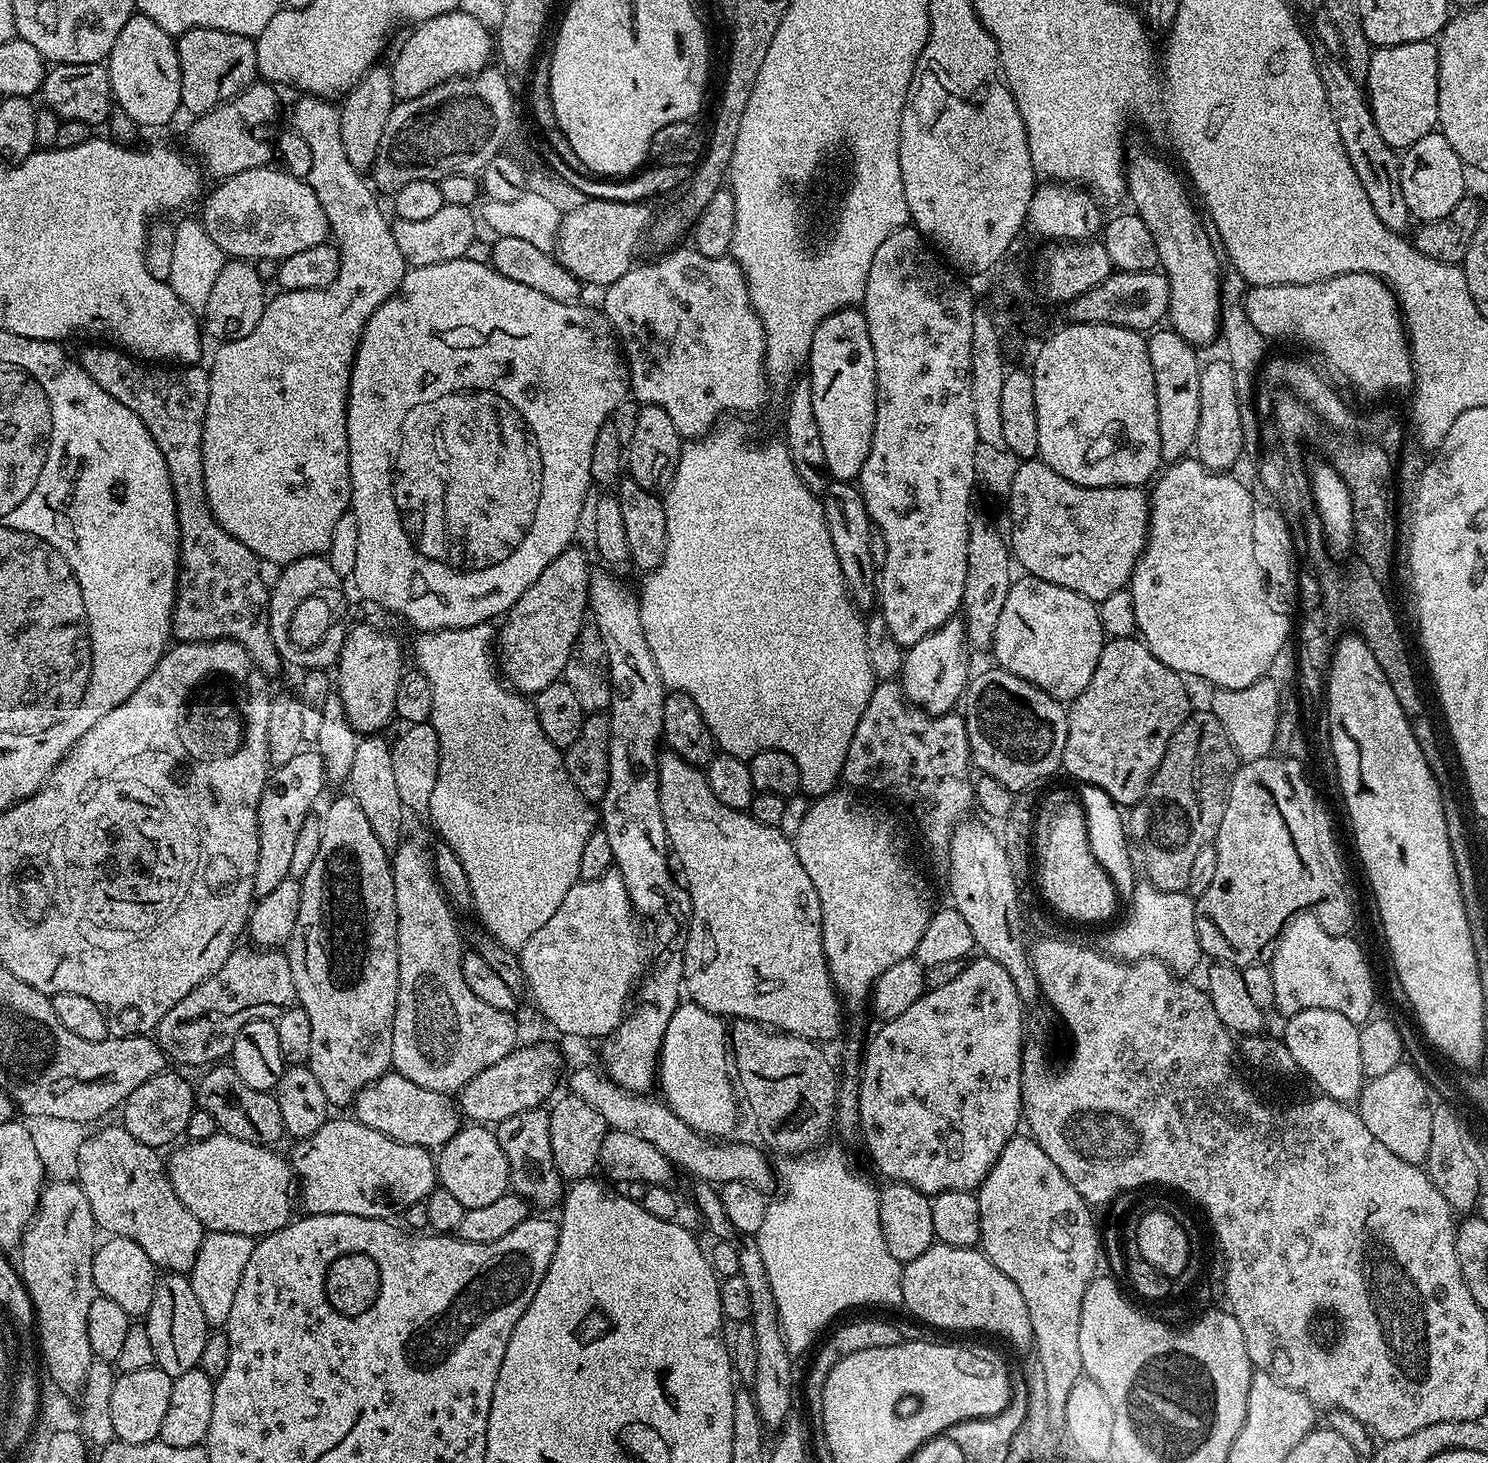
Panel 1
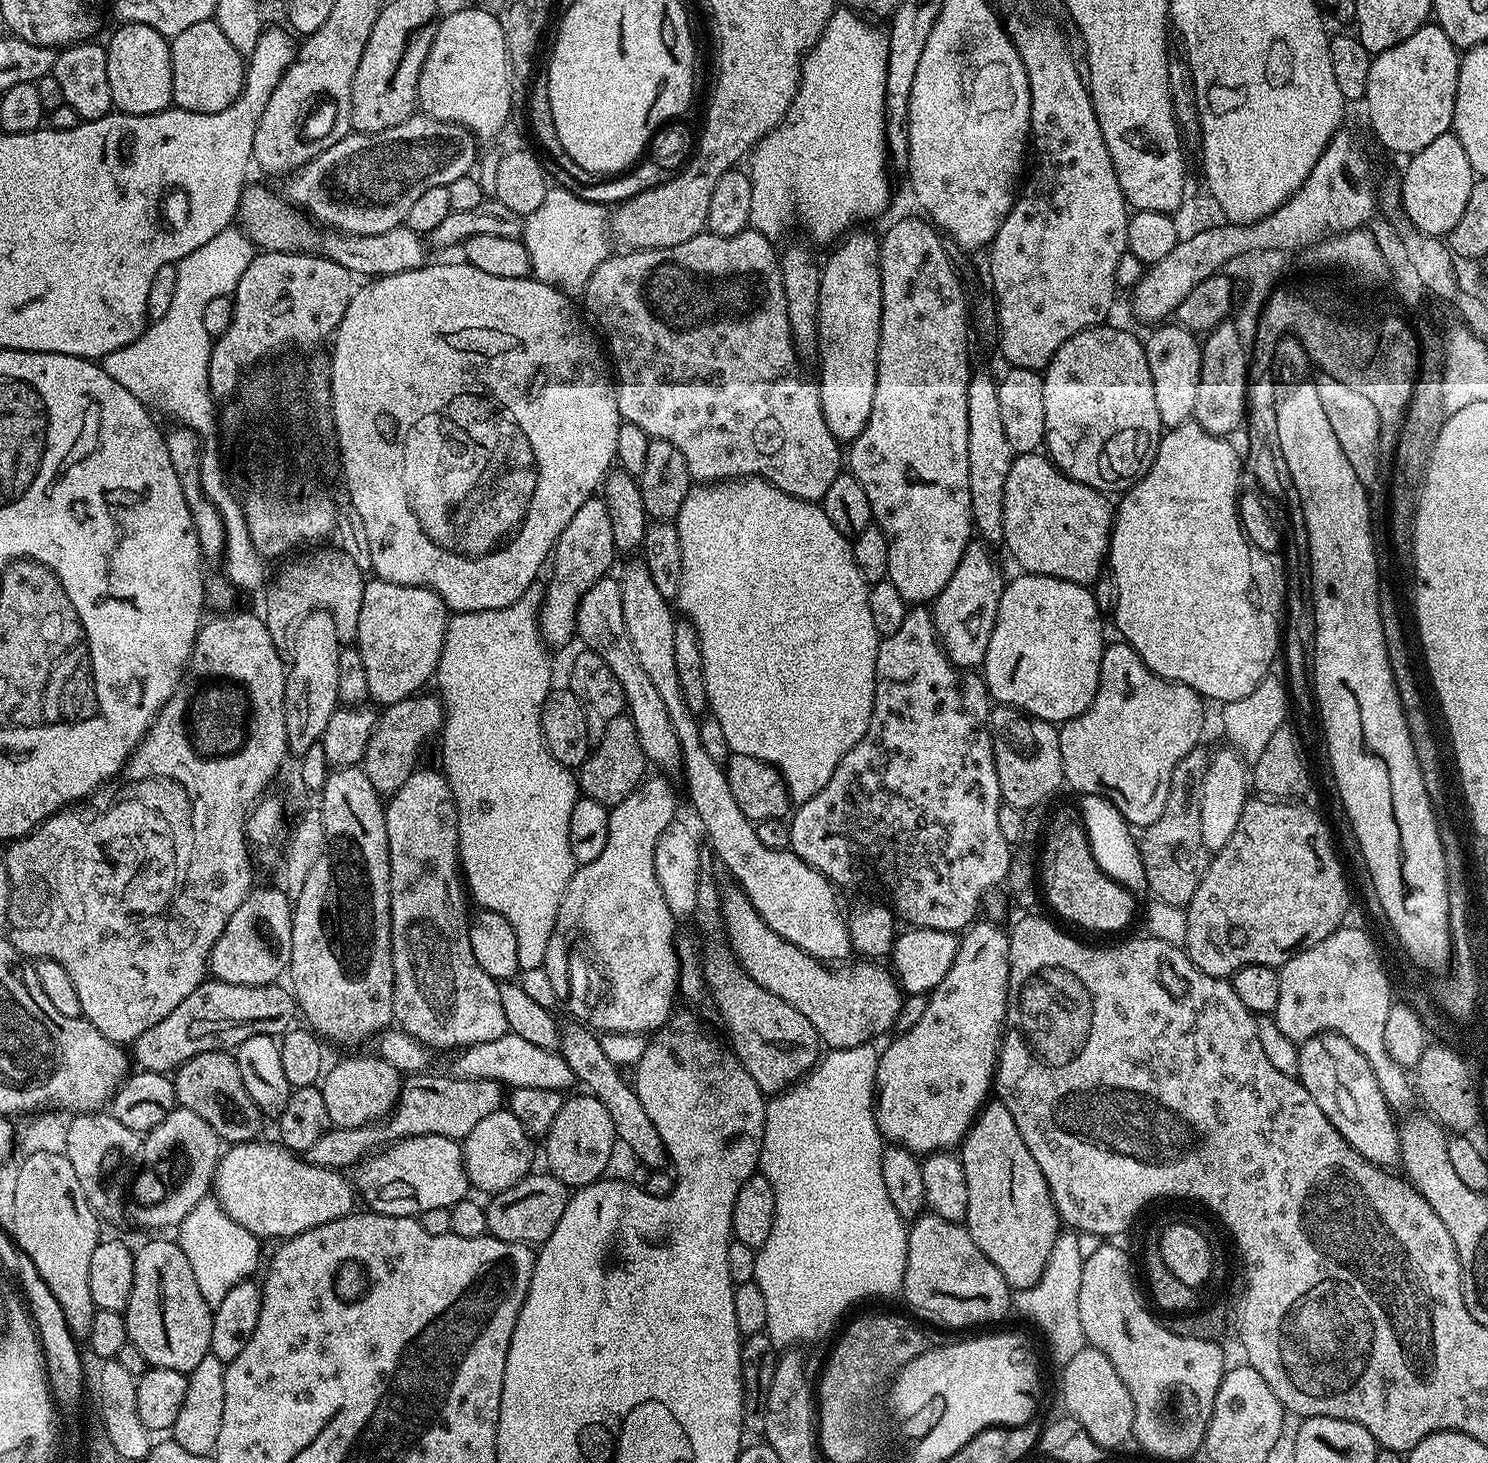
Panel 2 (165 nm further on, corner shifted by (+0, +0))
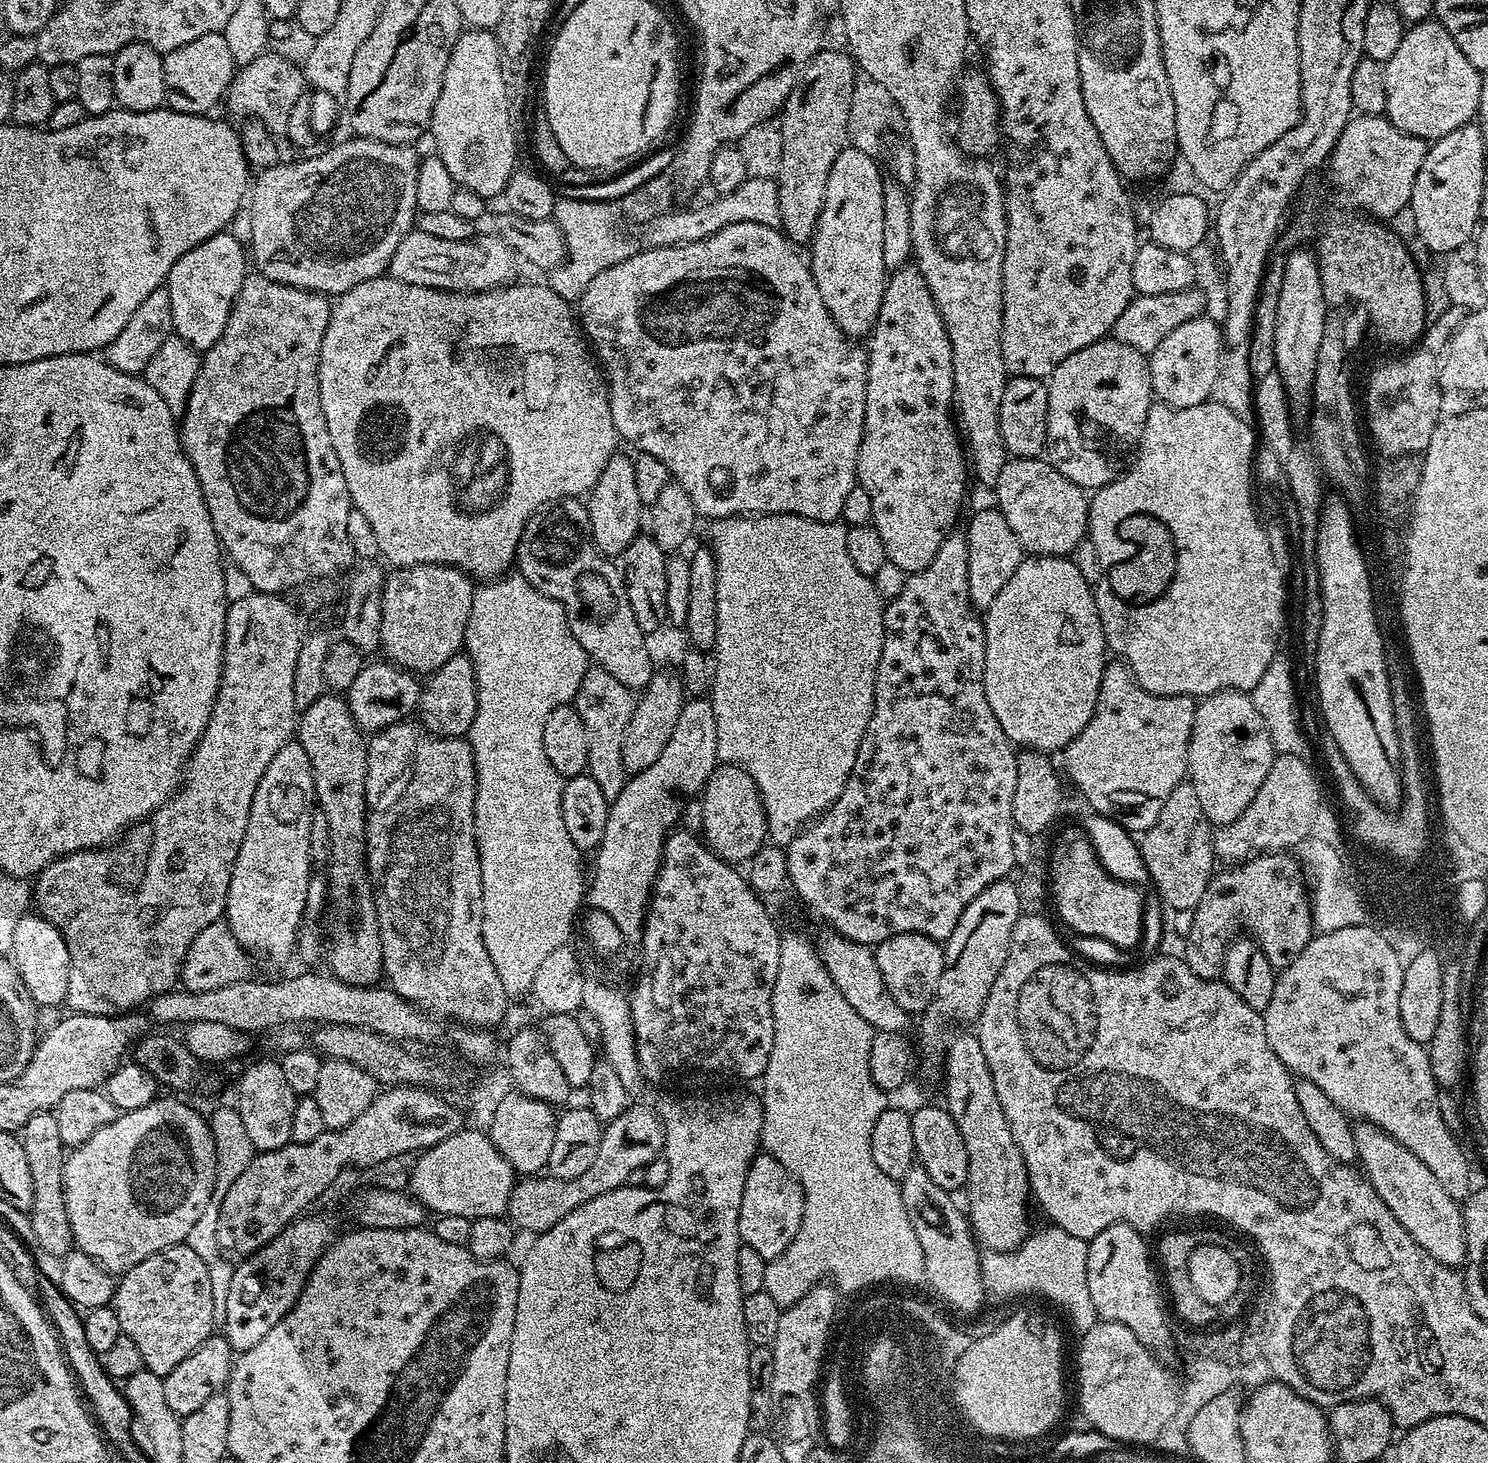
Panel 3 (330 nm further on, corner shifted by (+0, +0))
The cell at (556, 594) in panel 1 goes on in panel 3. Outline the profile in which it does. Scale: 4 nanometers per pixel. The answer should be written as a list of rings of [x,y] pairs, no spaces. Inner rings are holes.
[[[617,454],[610,458],[610,462],[606,462],[606,470],[602,470],[598,482],[587,493],[586,503],[592,543],[604,556],[623,557],[626,546],[630,546],[630,542],[641,535],[639,516],[642,505],[638,498],[638,485],[634,482],[634,459],[631,455]]]

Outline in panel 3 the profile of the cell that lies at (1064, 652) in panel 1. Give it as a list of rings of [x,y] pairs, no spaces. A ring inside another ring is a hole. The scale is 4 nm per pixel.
[[[1029,555],[1010,574],[1010,582],[998,590],[998,598],[990,602],[982,619],[986,638],[986,702],[990,702],[994,718],[998,718],[998,726],[1021,749],[1059,753],[1090,722],[1104,673],[1106,645],[1093,585],[1082,578],[1069,557]]]

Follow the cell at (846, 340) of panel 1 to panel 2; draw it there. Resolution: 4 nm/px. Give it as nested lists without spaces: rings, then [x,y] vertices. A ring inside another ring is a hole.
[[[868,232],[847,233],[835,245],[832,257],[823,261],[818,298],[818,361],[822,414],[830,434],[841,442],[851,442],[866,430],[874,402],[880,319],[882,318],[882,278],[880,241]]]

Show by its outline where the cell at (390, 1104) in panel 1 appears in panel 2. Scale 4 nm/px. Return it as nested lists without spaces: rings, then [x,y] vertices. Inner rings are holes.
[[[378,1054],[348,1056],[329,1067],[319,1085],[322,1099],[326,1101],[326,1114],[337,1128],[361,1128],[375,1124],[387,1117],[400,1097],[401,1073]]]

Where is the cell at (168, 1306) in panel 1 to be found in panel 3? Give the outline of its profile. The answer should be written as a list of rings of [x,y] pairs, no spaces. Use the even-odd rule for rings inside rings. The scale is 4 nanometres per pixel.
[[[187,1243],[158,1250],[158,1254],[142,1258],[138,1266],[123,1273],[116,1286],[114,1307],[118,1314],[120,1331],[123,1336],[134,1341],[134,1346],[138,1346],[145,1369],[162,1377],[170,1374],[170,1370],[174,1370],[178,1362],[190,1358],[190,1354],[194,1354],[194,1350],[198,1350],[198,1346],[202,1346],[202,1342],[206,1342],[217,1327],[214,1322],[214,1297],[210,1294],[208,1268],[202,1258],[198,1258],[198,1254],[188,1248]]]

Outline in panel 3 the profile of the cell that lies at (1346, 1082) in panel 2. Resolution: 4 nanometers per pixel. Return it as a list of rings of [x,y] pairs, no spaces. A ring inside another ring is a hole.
[[[1360,1122],[1352,1129],[1356,1143],[1356,1160],[1372,1189],[1386,1202],[1386,1206],[1402,1222],[1402,1226],[1438,1262],[1460,1266],[1464,1264],[1466,1238],[1464,1237],[1464,1214],[1461,1205],[1430,1174],[1430,1166],[1418,1162],[1402,1142],[1390,1138],[1378,1126]]]

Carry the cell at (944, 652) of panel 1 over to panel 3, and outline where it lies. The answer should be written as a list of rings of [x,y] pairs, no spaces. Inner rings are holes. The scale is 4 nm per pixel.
[[[995,506],[984,508],[973,514],[966,527],[968,538],[968,557],[966,558],[966,576],[970,582],[970,598],[978,610],[986,610],[994,598],[998,598],[998,590],[1010,582],[1010,574],[1018,570],[1018,566],[1026,559],[1024,547],[1018,542],[1014,530],[1006,518]]]

